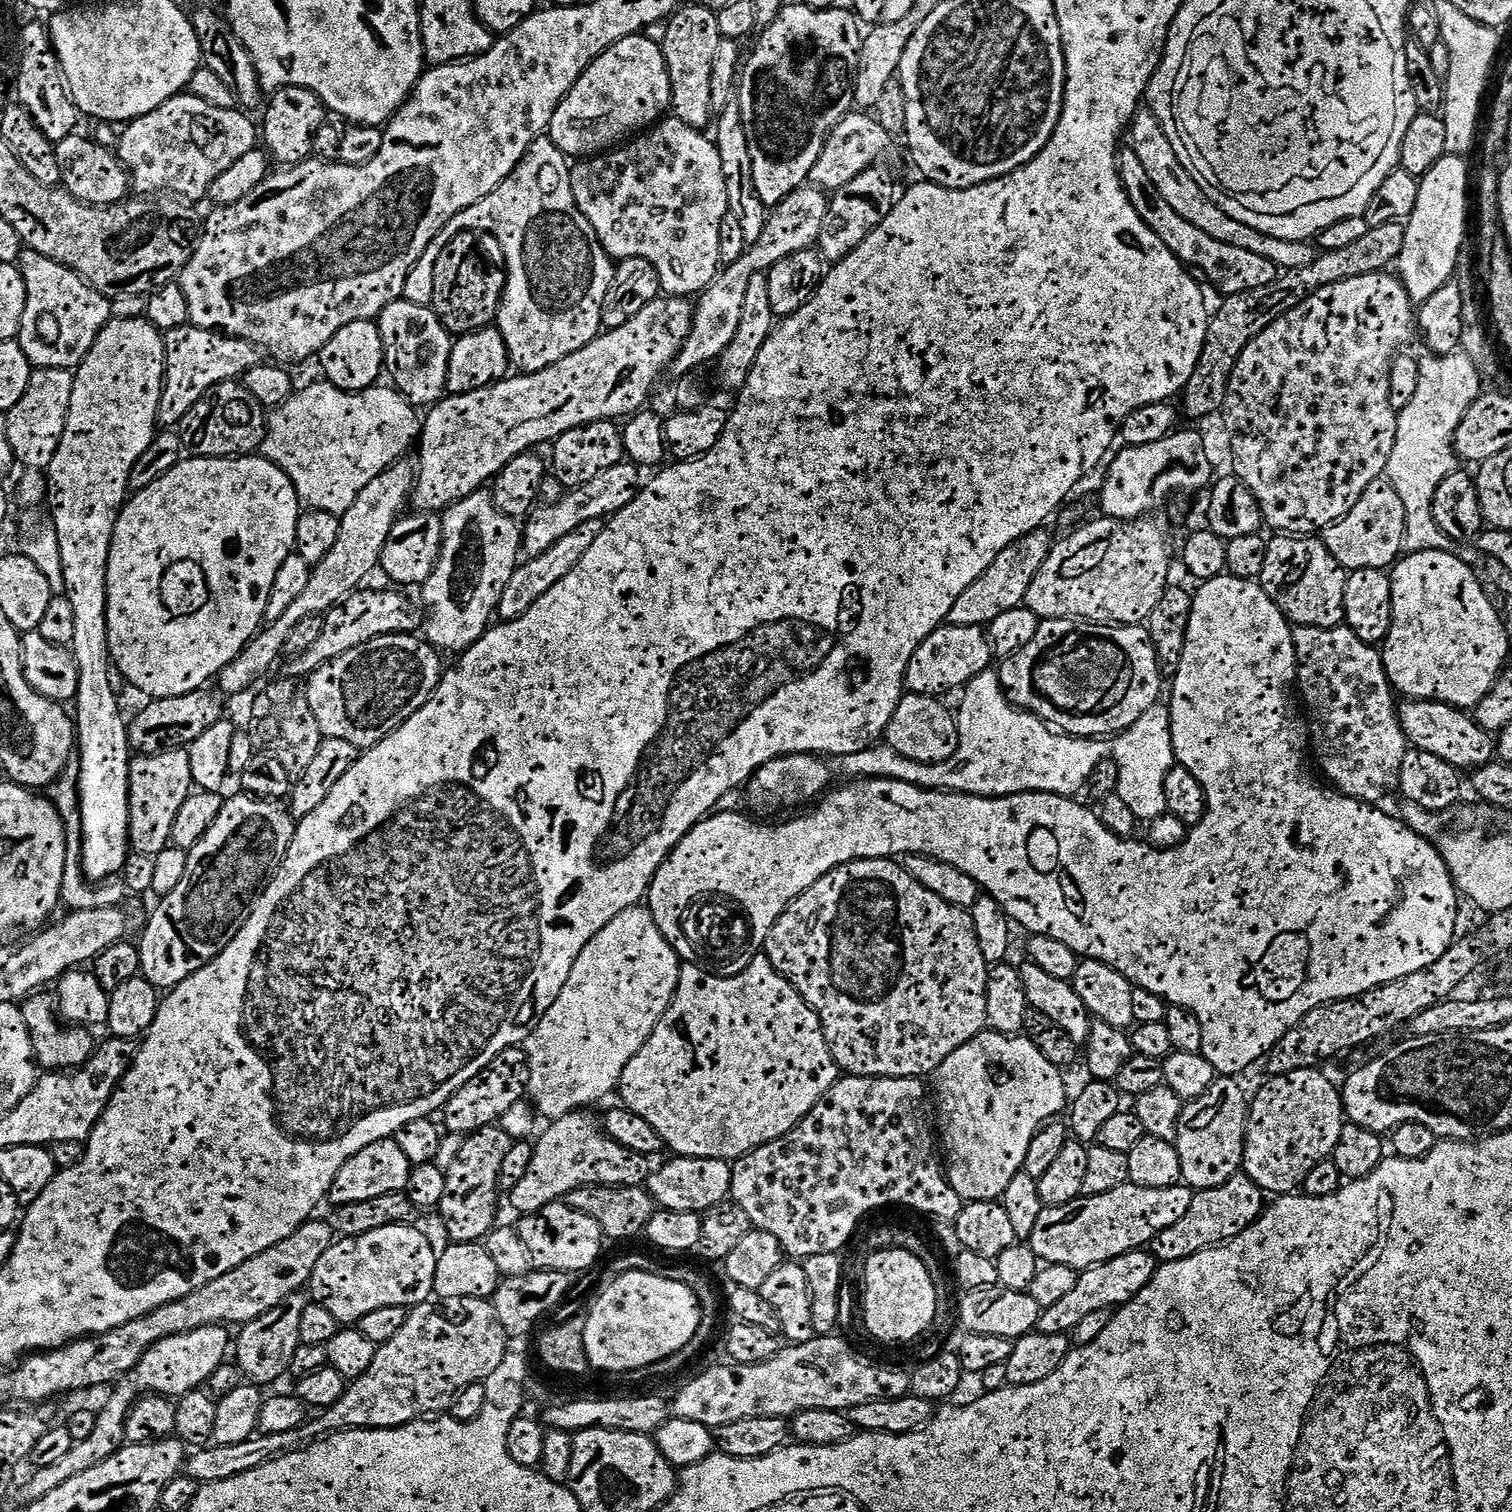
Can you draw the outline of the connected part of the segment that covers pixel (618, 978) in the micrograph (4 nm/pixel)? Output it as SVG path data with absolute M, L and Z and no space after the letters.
M644 906L622 910L622 914L590 938L582 954L578 954L570 978L566 978L566 986L562 986L562 994L558 994L554 1006L546 1010L526 1041L530 1070L527 1095L541 1117L548 1116L549 1121L560 1120L566 1114L587 1109L592 1106L588 1104L596 1104L603 1096L617 1091L622 1070L630 1058L642 1050L654 1026L658 1026L672 1005L681 967L682 958L673 950L672 944L666 942L662 930L658 930Z

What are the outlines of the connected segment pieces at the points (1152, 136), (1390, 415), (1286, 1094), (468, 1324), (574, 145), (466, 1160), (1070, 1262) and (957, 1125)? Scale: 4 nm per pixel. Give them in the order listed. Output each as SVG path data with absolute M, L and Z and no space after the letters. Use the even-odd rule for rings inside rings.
M1141 110L1132 120L1132 127L1128 136L1130 147L1138 155L1139 162L1146 169L1151 182L1159 194L1186 222L1205 231L1210 238L1226 245L1241 247L1242 250L1253 251L1262 258L1267 258L1283 271L1296 271L1310 266L1319 258L1317 247L1309 241L1278 239L1262 234L1237 219L1230 218L1216 203L1206 197L1205 191L1198 186L1198 182L1190 177L1190 172L1182 165L1181 159L1175 153L1169 129L1160 125L1160 120L1152 112Z
M1387 271L1375 272L1374 274L1366 274L1362 278L1350 278L1349 280L1343 280L1338 282L1334 286L1326 286L1322 290L1318 290L1318 294L1313 296L1307 296L1301 304L1297 304L1295 308L1285 312L1284 315L1279 316L1277 320L1273 322L1266 330L1262 330L1262 334L1258 334L1258 338L1254 338L1246 346L1246 350L1242 350L1242 354L1238 358L1238 362L1234 366L1234 374L1232 375L1232 381L1228 387L1228 402L1226 405L1226 417L1228 416L1228 436L1232 439L1232 456L1236 459L1236 468L1234 468L1234 474L1237 478L1250 491L1254 494L1254 498L1258 498L1260 503L1260 509L1264 515L1264 523L1270 529L1275 530L1280 534L1291 534L1297 538L1308 538L1313 534L1323 533L1325 528L1330 527L1334 522L1338 522L1346 514L1350 514L1350 510L1358 502L1358 498L1362 498L1362 494L1370 486L1370 482L1381 479L1388 471L1388 463L1390 462L1390 454L1394 450L1394 442L1396 441L1396 417L1398 415L1397 405L1394 403L1394 397L1392 395L1392 387L1390 386L1390 374L1392 373L1392 362L1396 359L1398 353L1412 340L1412 335L1418 332L1418 316L1414 311L1414 305L1412 299L1408 297L1408 292L1404 288L1403 282L1399 280L1395 275L1388 276Z
M1307 1068L1294 1070L1285 1076L1272 1076L1257 1090L1256 1097L1251 1097L1242 1172L1265 1194L1295 1193L1303 1185L1310 1170L1314 1170L1320 1160L1331 1157L1334 1146L1338 1146L1338 1138L1342 1138L1342 1130L1346 1123L1344 1098L1341 1089L1337 1085L1335 1088L1322 1073L1323 1071Z
M462 1298L445 1303L444 1308L435 1308L432 1302L417 1304L409 1311L406 1326L390 1338L390 1342L379 1345L374 1354L374 1362L370 1362L370 1370L345 1387L342 1398L334 1402L334 1406L323 1409L317 1420L309 1419L294 1430L286 1430L283 1434L257 1434L246 1442L234 1442L234 1446L204 1446L187 1457L186 1476L196 1480L197 1485L226 1482L226 1478L238 1478L238 1474L246 1474L246 1470L258 1470L271 1460L289 1456L301 1450L311 1449L312 1445L323 1441L333 1432L346 1432L349 1428L400 1428L404 1424L413 1424L415 1420L431 1417L433 1414L444 1414L456 1401L456 1396L466 1386L487 1380L498 1366L502 1366L502 1358L510 1351L510 1338L504 1332L502 1322L498 1322L498 1314L494 1314L491 1299Z
M637 34L611 44L588 69L576 79L576 84L558 106L547 135L569 158L595 158L623 145L633 134L647 130L657 123L672 107L670 74L664 61L664 49L659 43Z
M498 1126L480 1128L461 1143L458 1158L454 1158L444 1173L446 1190L438 1209L451 1243L474 1244L483 1241L497 1227L496 1199L502 1195L500 1171L513 1143Z
M1131 1182L1106 1194L1084 1196L1057 1208L1045 1207L1030 1233L1034 1254L1044 1264L1070 1266L1077 1270L1110 1262L1127 1252L1151 1245L1162 1230L1174 1226L1190 1210L1193 1189L1178 1183L1173 1188L1143 1188Z
M985 1030L979 1032L973 1040L966 1042L958 1050L954 1050L954 1054L950 1054L950 1058L946 1058L946 1062L942 1062L942 1066L937 1068L934 1073L934 1081L936 1080L936 1092L934 1088L934 1100L940 1103L940 1112L938 1108L938 1136L942 1141L942 1152L946 1157L946 1175L948 1184L954 1186L954 1190L966 1202L973 1200L995 1200L1001 1199L1000 1195L1007 1190L1012 1184L1012 1179L1017 1175L1021 1175L1026 1156L1030 1150L1030 1144L1034 1142L1034 1138L1040 1132L1045 1124L1049 1123L1060 1111L1065 1111L1066 1105L1070 1100L1070 1092L1068 1096L1068 1088L1064 1085L1065 1073L1052 1065L1050 1058L1046 1058L1046 1054L1042 1054L1042 1050L1038 1050L1038 1046L1034 1046L1034 1042L1028 1039L1027 1035L1004 1036L1001 1032L993 1032Z

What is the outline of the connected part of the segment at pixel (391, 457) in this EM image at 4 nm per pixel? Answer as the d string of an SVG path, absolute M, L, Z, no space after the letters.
M327 382L301 387L293 392L280 408L271 409L268 416L268 433L264 435L262 455L271 464L277 464L290 478L301 505L313 512L329 512L341 517L370 482L392 464L408 447L417 443L422 427L417 409L392 388L373 386L364 392L343 392Z

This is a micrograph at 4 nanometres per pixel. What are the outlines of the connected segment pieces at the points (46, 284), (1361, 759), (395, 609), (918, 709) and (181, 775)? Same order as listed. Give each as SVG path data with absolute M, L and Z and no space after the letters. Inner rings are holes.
M21 251L18 267L28 295L18 337L26 358L36 368L79 368L100 332L113 319L113 301L89 286L74 270L37 252Z
M1303 626L1297 627L1292 633L1292 637L1296 642L1296 658L1298 661L1298 692L1304 695L1306 703L1312 707L1312 712L1316 715L1316 726L1312 728L1311 747L1316 761L1316 758L1320 764L1319 771L1326 777L1329 785L1335 786L1344 795L1360 800L1363 804L1371 804L1373 806L1379 805L1380 800L1384 800L1393 791L1394 793L1400 787L1400 775L1402 774L1402 762L1406 758L1406 754L1410 751L1410 745L1408 739L1404 737L1404 731L1400 725L1400 718L1398 715L1398 700L1394 695L1394 689L1390 681L1386 684L1384 682L1388 679L1386 670L1380 672L1384 667L1384 658L1381 656L1379 660L1376 660L1377 656L1381 655L1381 649L1375 647L1372 652L1368 652L1371 644L1364 648L1367 644L1362 642L1362 638L1358 638L1358 634L1354 634L1354 630L1347 626L1341 626L1339 628L1306 628Z
M357 590L344 601L343 604L337 604L335 608L323 617L324 629L320 632L320 637L312 644L312 649L305 654L301 660L292 660L285 666L283 675L288 678L304 678L316 671L321 664L326 664L330 660L335 660L337 656L344 656L353 650L359 650L371 640L378 640L382 636L399 636L401 634L414 634L414 626L394 626L396 618L412 618L414 614L419 614L421 609L415 603L411 603L403 596L403 591L392 590L396 592L364 592Z
M905 694L900 699L900 704L890 722L888 723L888 730L886 733L886 743L894 750L898 750L898 754L902 754L902 758L910 758L914 762L926 762L927 764L941 764L946 762L958 750L960 742L960 725L957 717L950 709L944 705L943 699L934 696L918 696L915 694Z
M187 751L163 752L158 756L137 755L132 761L130 776L130 848L133 853L141 852L144 856L155 858L169 847L178 812L193 795L192 770Z

